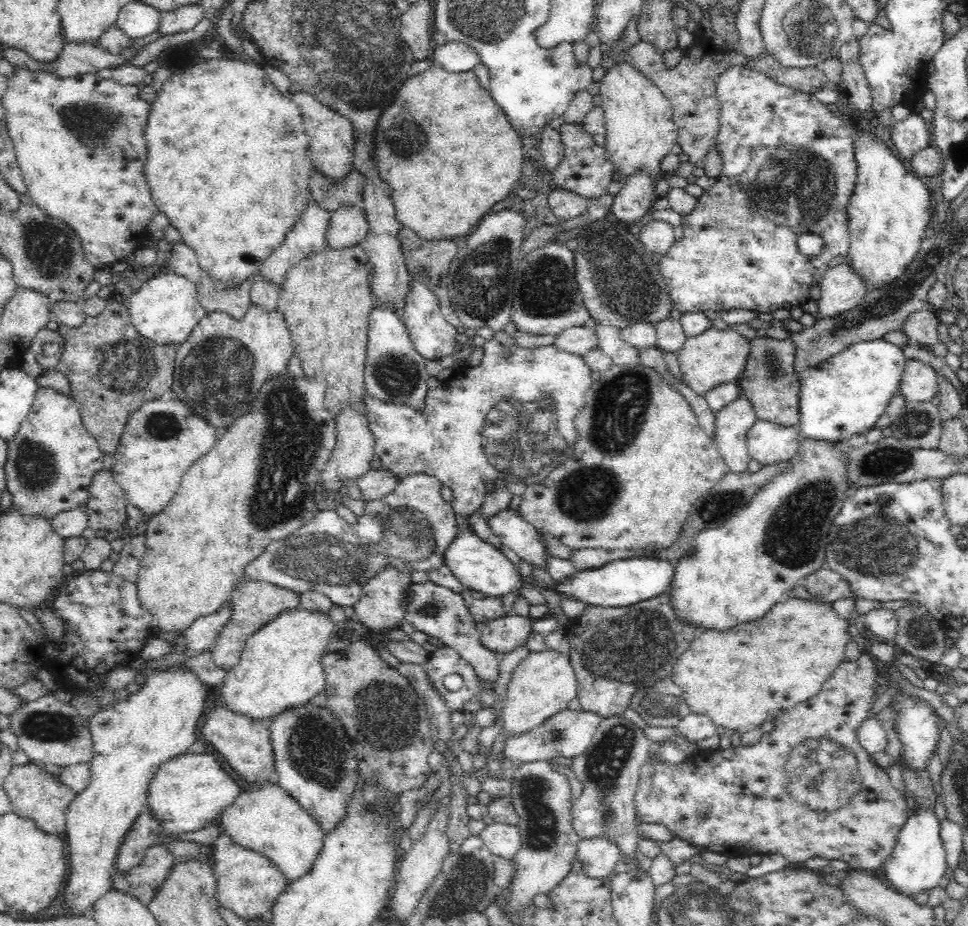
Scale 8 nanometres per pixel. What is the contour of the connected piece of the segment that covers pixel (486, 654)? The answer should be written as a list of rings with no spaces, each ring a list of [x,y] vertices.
[[[411,583],[408,588],[408,601],[404,619],[413,624],[415,630],[420,630],[428,636],[442,640],[442,644],[452,647],[476,670],[476,678],[485,684],[485,688],[492,688],[498,679],[499,655],[488,650],[480,642],[480,631],[476,621],[471,617],[465,606],[463,596],[452,592],[449,588],[427,583]]]

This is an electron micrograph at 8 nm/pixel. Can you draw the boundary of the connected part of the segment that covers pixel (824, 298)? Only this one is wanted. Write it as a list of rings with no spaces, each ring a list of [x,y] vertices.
[[[848,262],[838,264],[834,268],[829,268],[818,283],[821,286],[820,296],[811,306],[818,321],[836,318],[836,316],[856,308],[864,300],[868,292],[866,281],[850,267]]]

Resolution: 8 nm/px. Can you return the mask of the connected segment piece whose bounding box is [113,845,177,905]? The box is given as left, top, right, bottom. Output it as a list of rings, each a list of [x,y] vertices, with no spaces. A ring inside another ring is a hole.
[[[154,845],[147,849],[137,868],[113,878],[113,888],[148,905],[176,864],[177,860],[172,853],[168,853],[161,845]]]

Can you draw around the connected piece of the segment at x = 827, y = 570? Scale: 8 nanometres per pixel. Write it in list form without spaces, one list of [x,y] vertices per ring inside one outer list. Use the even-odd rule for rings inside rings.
[[[824,566],[820,570],[809,574],[802,583],[811,596],[824,604],[834,603],[838,600],[854,601],[857,598],[852,591],[852,587],[850,587],[850,582],[829,566]]]

